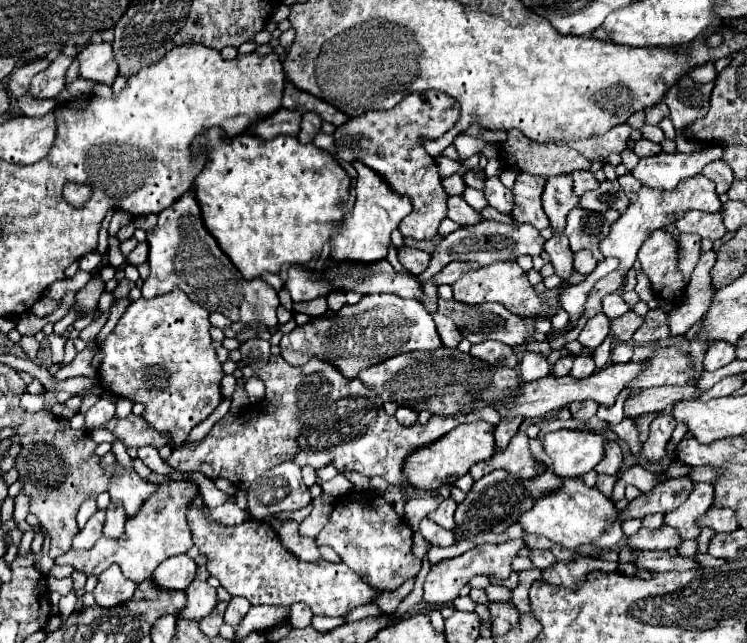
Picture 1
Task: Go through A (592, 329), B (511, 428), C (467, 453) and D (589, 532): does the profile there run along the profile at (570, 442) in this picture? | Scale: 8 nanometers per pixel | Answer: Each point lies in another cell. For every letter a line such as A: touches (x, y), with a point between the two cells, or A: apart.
A: apart
B: apart
C: apart
D: touches (571, 477)

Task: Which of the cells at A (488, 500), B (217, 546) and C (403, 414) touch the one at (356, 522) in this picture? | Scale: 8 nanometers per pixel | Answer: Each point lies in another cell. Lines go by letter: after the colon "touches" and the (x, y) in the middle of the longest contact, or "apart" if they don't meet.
A: apart
B: touches (361, 576)
C: apart

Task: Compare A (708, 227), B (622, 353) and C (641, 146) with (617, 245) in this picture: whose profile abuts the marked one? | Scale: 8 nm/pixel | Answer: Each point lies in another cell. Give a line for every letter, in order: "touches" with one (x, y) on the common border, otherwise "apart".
A: touches (695, 209)
B: apart
C: apart

